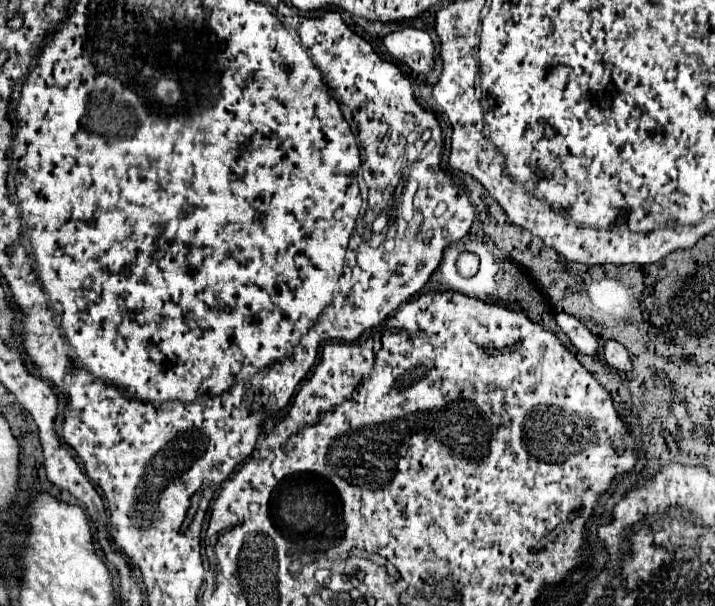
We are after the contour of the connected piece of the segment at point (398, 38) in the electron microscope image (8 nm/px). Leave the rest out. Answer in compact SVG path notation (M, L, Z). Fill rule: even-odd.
M402 27L402 29L386 35L384 45L396 61L406 63L416 73L428 75L434 69L434 63L436 63L434 43L432 43L430 35L420 29Z

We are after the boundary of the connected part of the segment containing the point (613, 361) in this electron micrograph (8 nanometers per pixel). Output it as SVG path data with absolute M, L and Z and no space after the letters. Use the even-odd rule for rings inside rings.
M606 341L602 351L604 351L604 359L608 365L616 367L618 371L624 371L626 375L632 375L632 361L624 345L620 345L618 341Z

